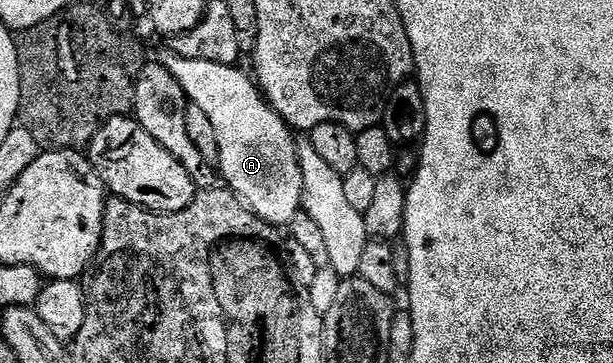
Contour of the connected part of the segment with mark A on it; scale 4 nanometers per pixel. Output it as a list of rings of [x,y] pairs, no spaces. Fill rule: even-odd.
[[[172,53],[160,56],[159,62],[173,74],[179,85],[183,85],[183,93],[190,103],[199,105],[199,109],[207,113],[215,129],[215,138],[219,140],[219,175],[222,180],[226,179],[224,182],[228,190],[240,197],[242,203],[260,219],[272,223],[274,227],[281,229],[284,223],[285,226],[292,224],[293,218],[303,211],[303,173],[297,156],[298,140],[289,124],[263,98],[261,88],[248,74],[245,76],[237,65],[228,67],[215,61],[191,61]]]

